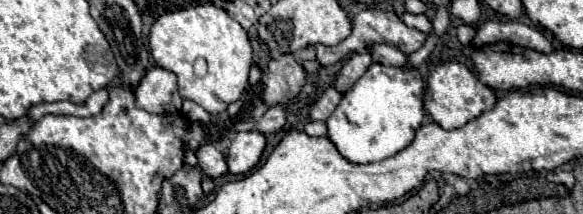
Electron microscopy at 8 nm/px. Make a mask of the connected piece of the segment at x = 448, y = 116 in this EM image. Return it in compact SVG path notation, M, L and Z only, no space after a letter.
M457 61L443 63L443 65L435 67L427 77L425 109L433 117L433 121L439 123L443 129L459 129L459 127L463 127L465 123L473 121L481 113L493 109L495 101L497 101L495 91L491 91L487 85L479 83L473 77L473 73L465 65L461 65Z

